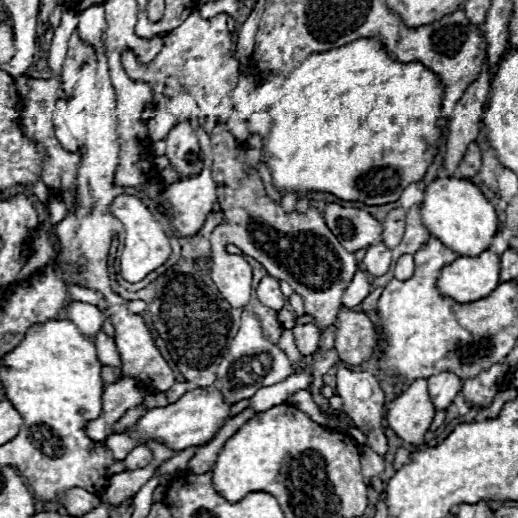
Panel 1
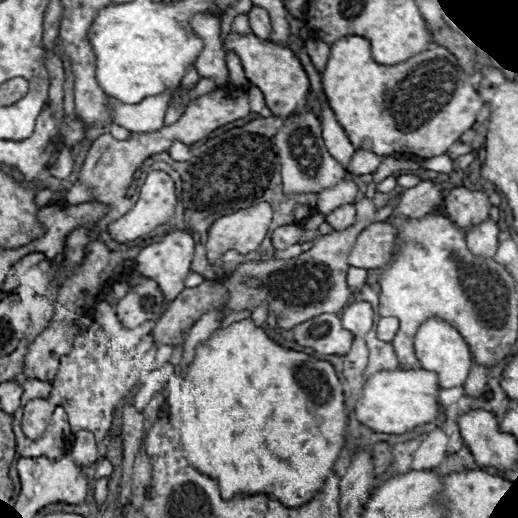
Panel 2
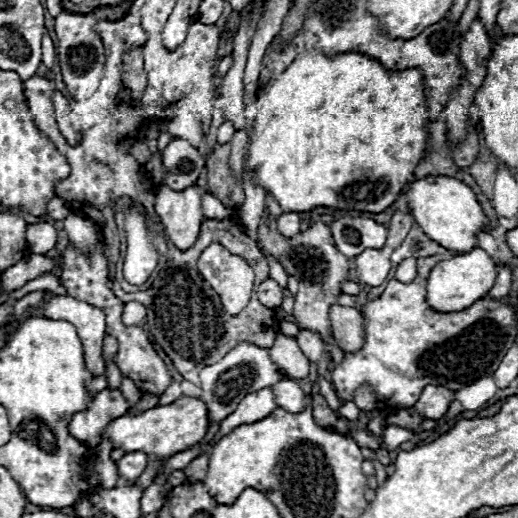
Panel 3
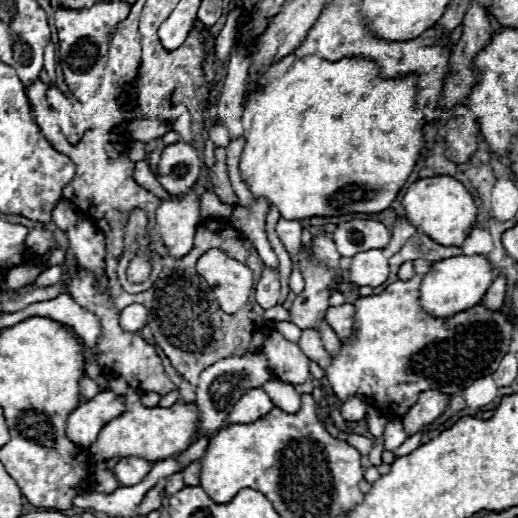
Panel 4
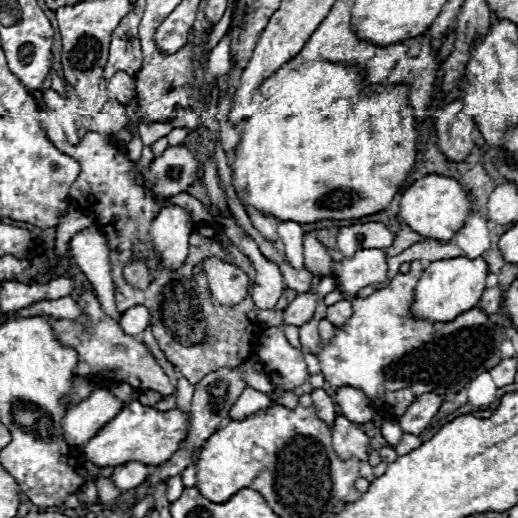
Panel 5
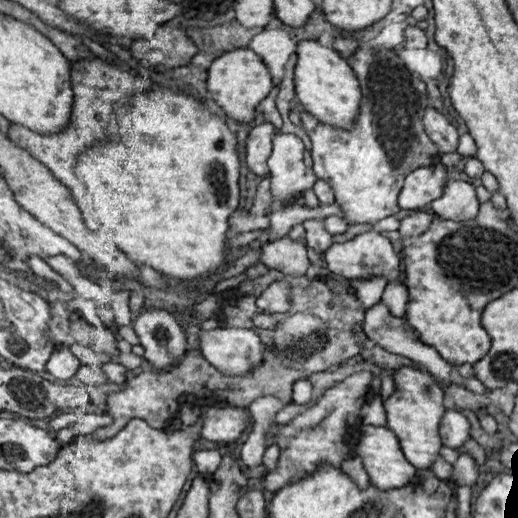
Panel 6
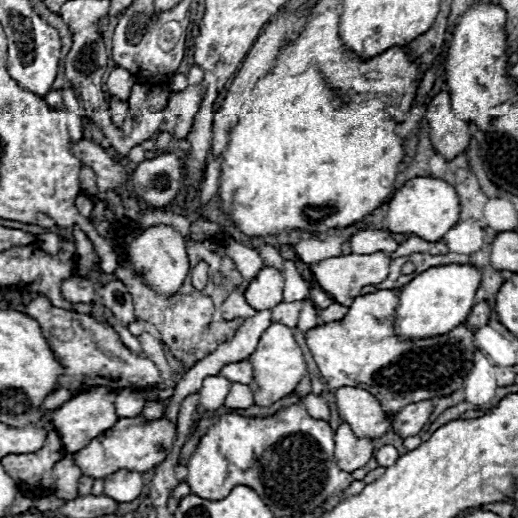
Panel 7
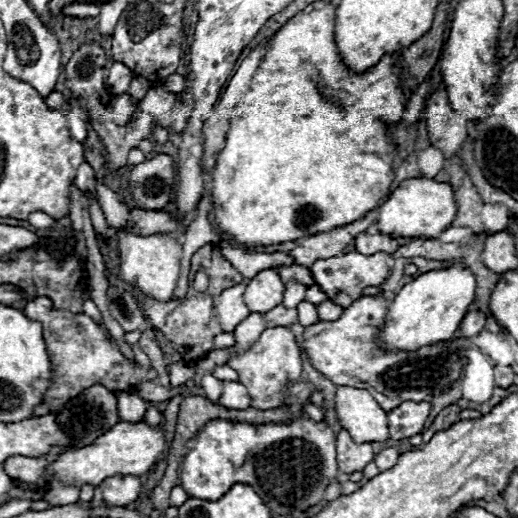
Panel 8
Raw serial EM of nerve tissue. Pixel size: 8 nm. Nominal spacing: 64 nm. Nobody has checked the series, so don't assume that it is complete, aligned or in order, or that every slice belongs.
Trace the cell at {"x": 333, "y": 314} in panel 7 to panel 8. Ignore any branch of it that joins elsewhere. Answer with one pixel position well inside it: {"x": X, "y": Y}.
{"x": 329, "y": 312}

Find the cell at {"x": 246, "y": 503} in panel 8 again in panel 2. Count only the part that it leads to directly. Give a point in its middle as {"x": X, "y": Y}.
{"x": 399, "y": 31}

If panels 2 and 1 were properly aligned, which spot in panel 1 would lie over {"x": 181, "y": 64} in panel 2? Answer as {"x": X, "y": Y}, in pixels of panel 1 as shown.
{"x": 90, "y": 383}

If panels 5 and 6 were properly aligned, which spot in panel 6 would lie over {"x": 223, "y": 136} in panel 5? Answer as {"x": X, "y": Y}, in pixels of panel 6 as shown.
{"x": 132, "y": 273}

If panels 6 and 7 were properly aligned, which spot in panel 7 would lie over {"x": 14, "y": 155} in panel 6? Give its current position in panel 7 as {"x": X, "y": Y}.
{"x": 318, "y": 0}

